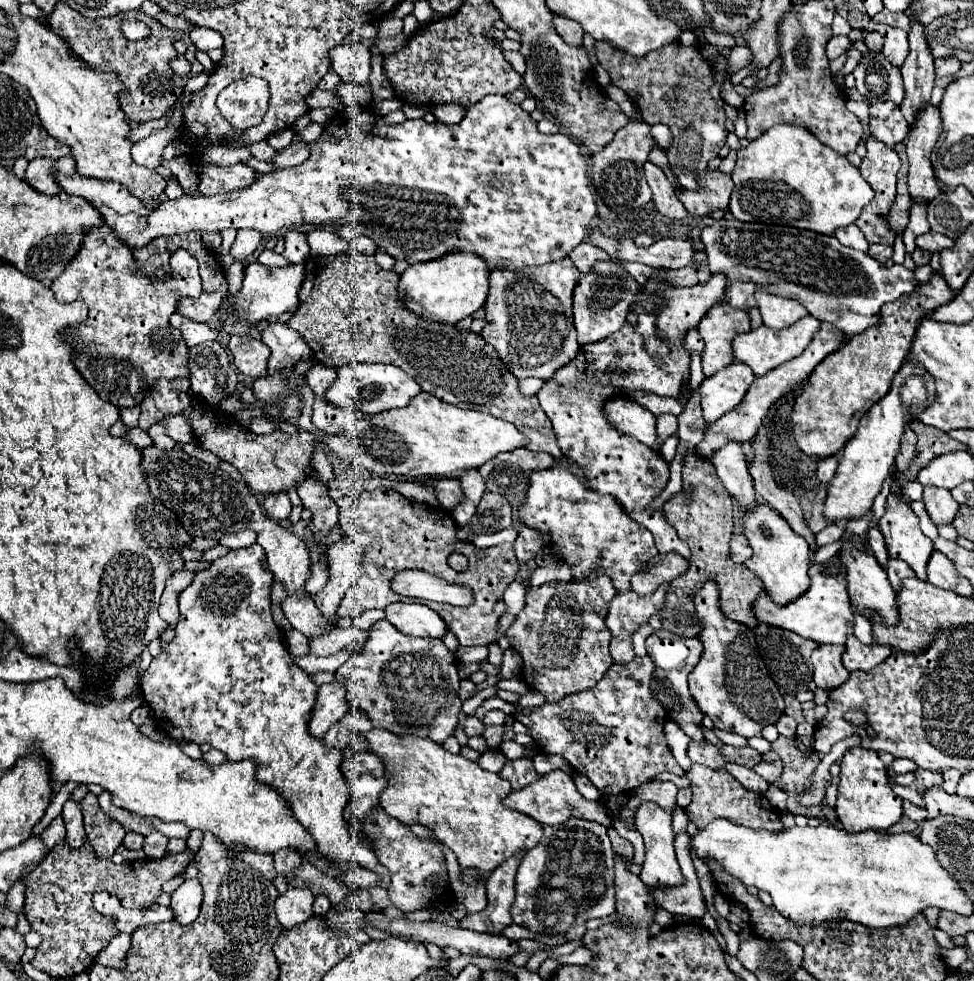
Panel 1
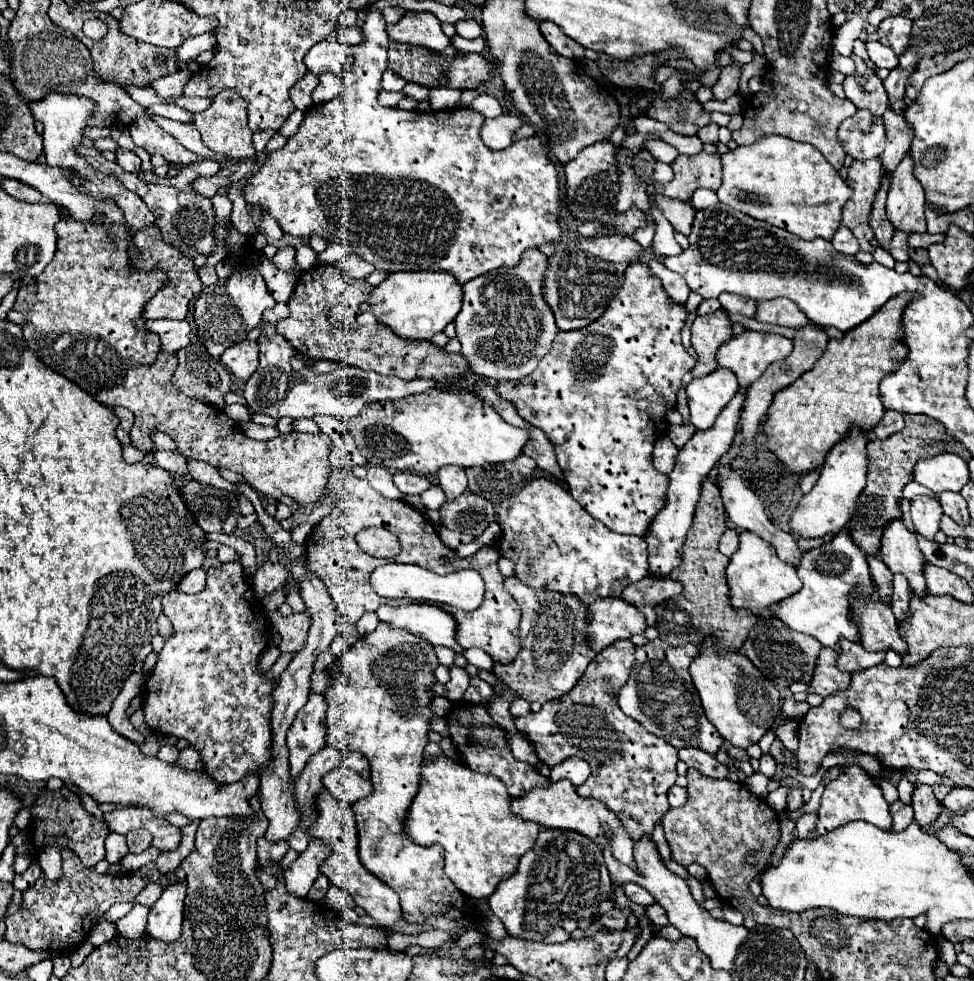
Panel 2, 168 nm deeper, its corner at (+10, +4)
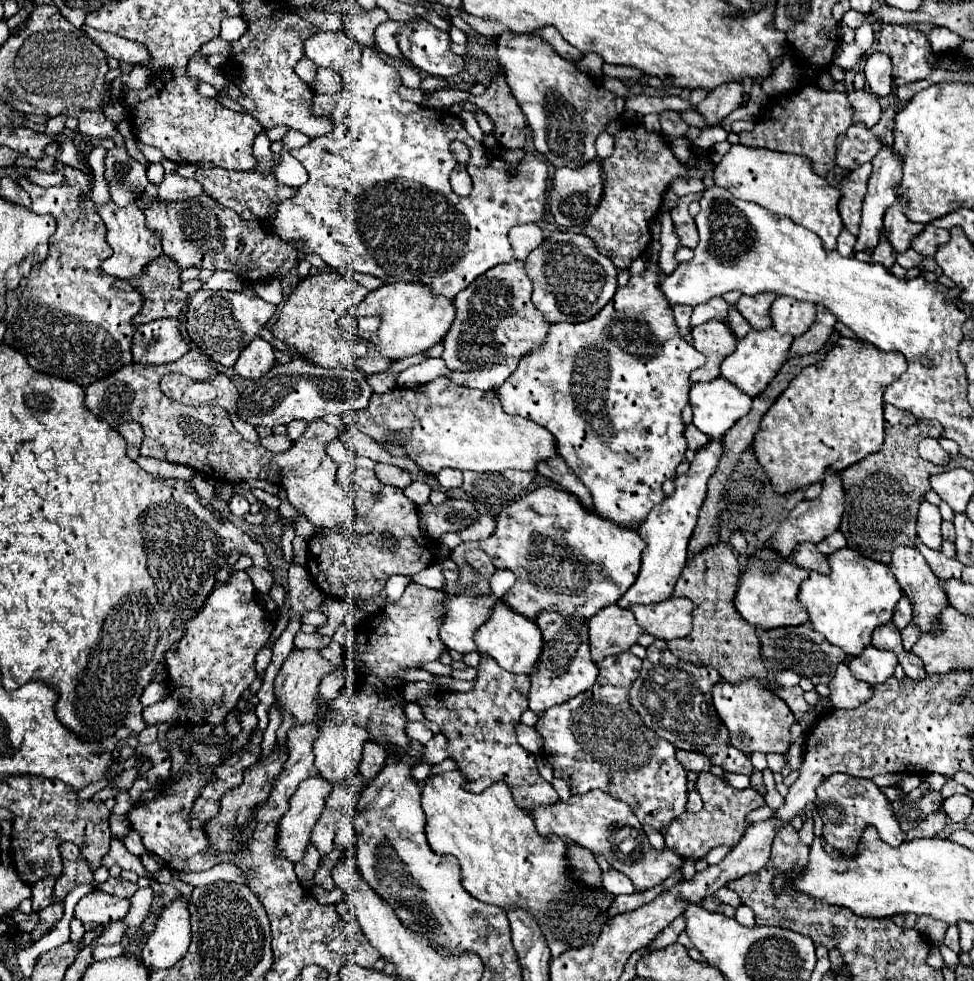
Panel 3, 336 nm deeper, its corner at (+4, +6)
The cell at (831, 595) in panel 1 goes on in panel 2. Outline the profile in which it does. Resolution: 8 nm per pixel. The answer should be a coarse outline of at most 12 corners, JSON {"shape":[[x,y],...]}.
{"shape":[[842,529],[806,551],[804,587],[770,611],[840,651],[858,641],[848,597],[872,585],[866,555]]}

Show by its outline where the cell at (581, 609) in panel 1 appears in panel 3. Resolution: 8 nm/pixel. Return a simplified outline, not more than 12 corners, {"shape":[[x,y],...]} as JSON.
{"shape":[[538,615],[544,651],[530,675],[530,709],[588,691],[598,667],[582,619]]}

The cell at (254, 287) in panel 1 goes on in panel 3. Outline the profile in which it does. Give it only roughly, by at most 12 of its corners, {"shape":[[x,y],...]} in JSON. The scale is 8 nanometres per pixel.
{"shape":[[250,287],[196,291],[186,331],[224,367],[276,313]]}

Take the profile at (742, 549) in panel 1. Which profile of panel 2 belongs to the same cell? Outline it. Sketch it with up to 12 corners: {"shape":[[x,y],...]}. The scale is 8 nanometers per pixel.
{"shape":[[726,529],[720,539],[720,551],[726,557],[736,553],[738,531]]}

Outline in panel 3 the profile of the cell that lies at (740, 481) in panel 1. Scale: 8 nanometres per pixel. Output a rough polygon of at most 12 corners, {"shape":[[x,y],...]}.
{"shape":[[814,543],[798,545],[790,561],[798,567],[830,573],[826,555]]}

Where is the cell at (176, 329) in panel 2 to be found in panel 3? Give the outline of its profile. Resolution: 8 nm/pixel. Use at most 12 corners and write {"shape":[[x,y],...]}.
{"shape":[[178,319],[138,325],[136,365],[166,365],[188,353]]}

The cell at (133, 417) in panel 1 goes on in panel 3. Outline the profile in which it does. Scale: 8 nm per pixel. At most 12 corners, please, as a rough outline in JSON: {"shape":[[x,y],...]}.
{"shape":[[138,423],[118,427],[128,443],[128,457],[140,457],[142,429]]}

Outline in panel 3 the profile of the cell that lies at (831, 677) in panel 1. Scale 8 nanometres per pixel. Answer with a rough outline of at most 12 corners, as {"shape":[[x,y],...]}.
{"shape":[[846,663],[830,679],[836,709],[854,709],[872,697],[872,687]]}

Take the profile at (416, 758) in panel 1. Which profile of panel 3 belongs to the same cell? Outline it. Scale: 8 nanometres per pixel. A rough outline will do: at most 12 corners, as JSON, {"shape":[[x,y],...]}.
{"shape":[[426,779],[434,853],[478,901],[538,919],[552,957],[594,943],[614,895],[570,877],[506,783]]}

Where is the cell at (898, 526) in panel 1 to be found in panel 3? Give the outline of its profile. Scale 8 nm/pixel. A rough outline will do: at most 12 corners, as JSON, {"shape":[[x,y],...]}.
{"shape":[[898,547],[890,569],[930,633],[948,607],[940,579],[916,547]]}

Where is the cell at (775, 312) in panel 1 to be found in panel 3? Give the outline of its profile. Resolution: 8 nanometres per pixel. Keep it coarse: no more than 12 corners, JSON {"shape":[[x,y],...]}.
{"shape":[[778,297],[772,321],[778,333],[798,337],[816,317],[814,303]]}

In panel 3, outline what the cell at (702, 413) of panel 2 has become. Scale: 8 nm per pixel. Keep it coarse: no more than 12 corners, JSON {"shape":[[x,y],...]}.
{"shape":[[718,377],[690,387],[692,423],[720,439],[752,399]]}

